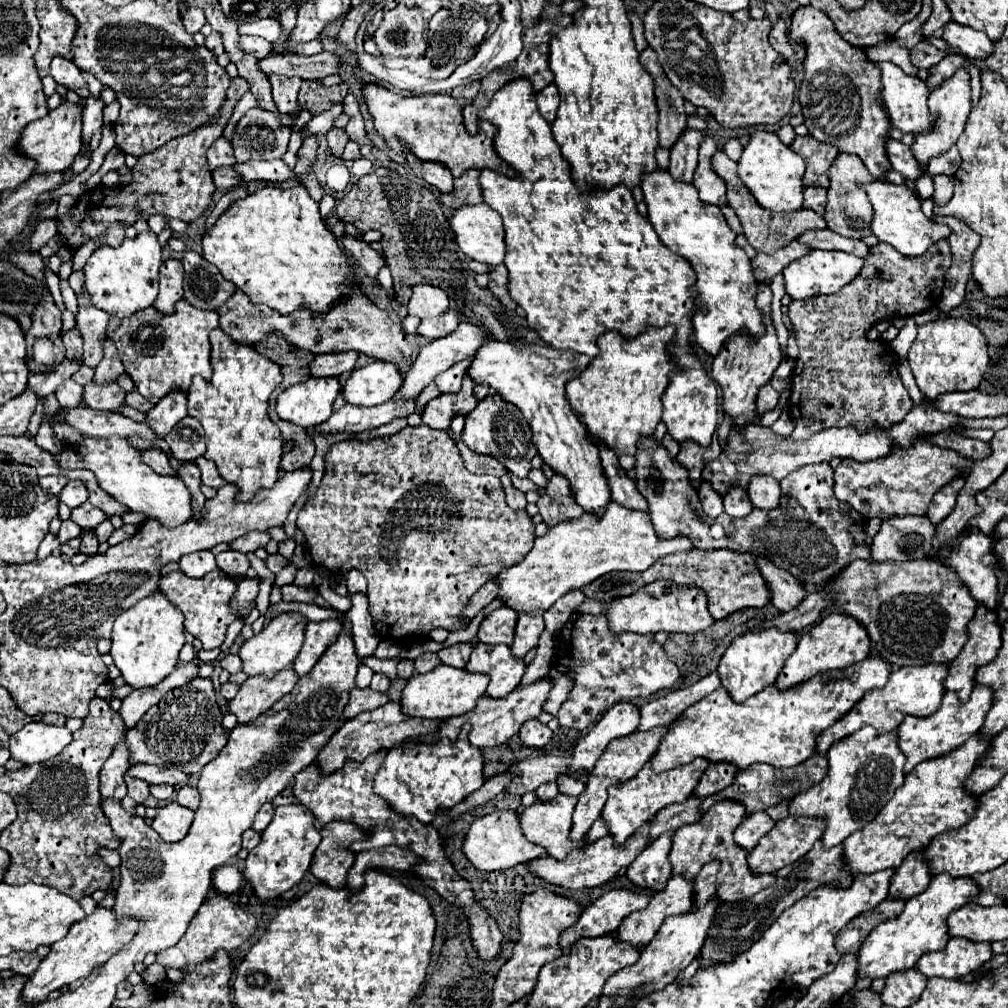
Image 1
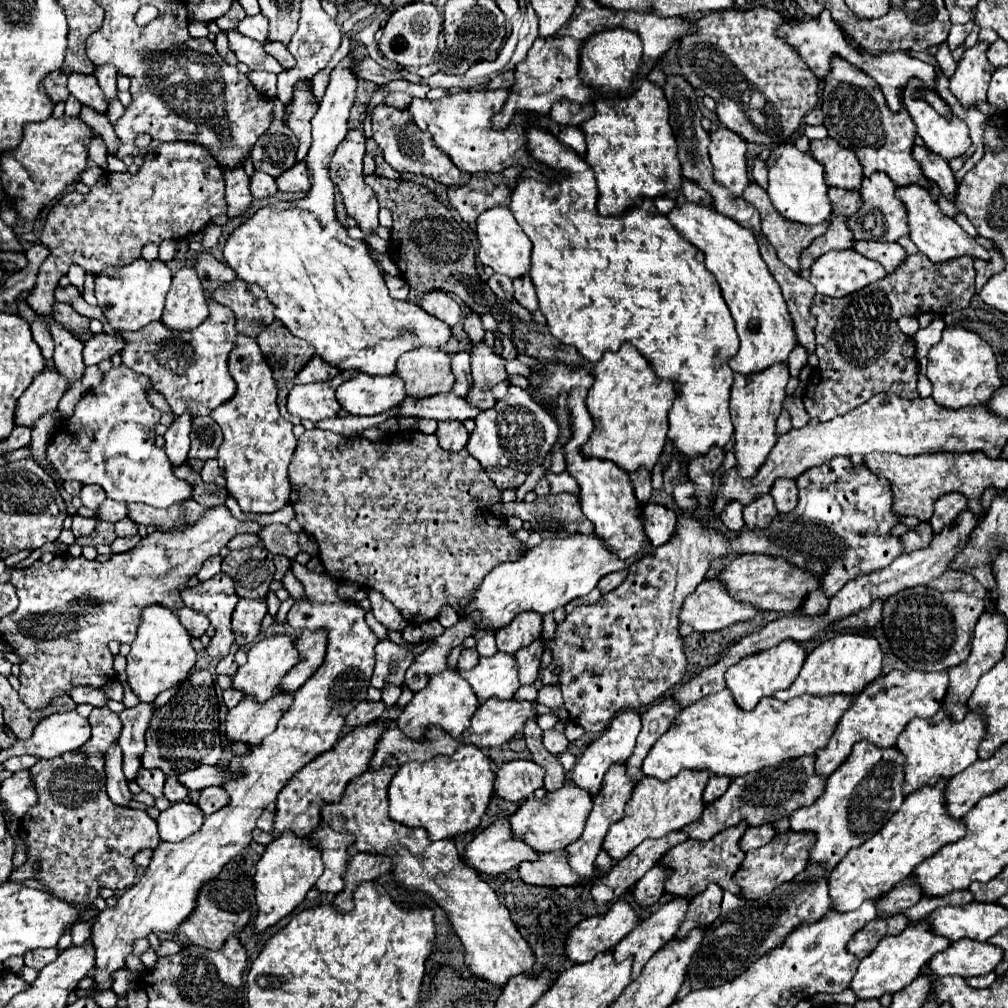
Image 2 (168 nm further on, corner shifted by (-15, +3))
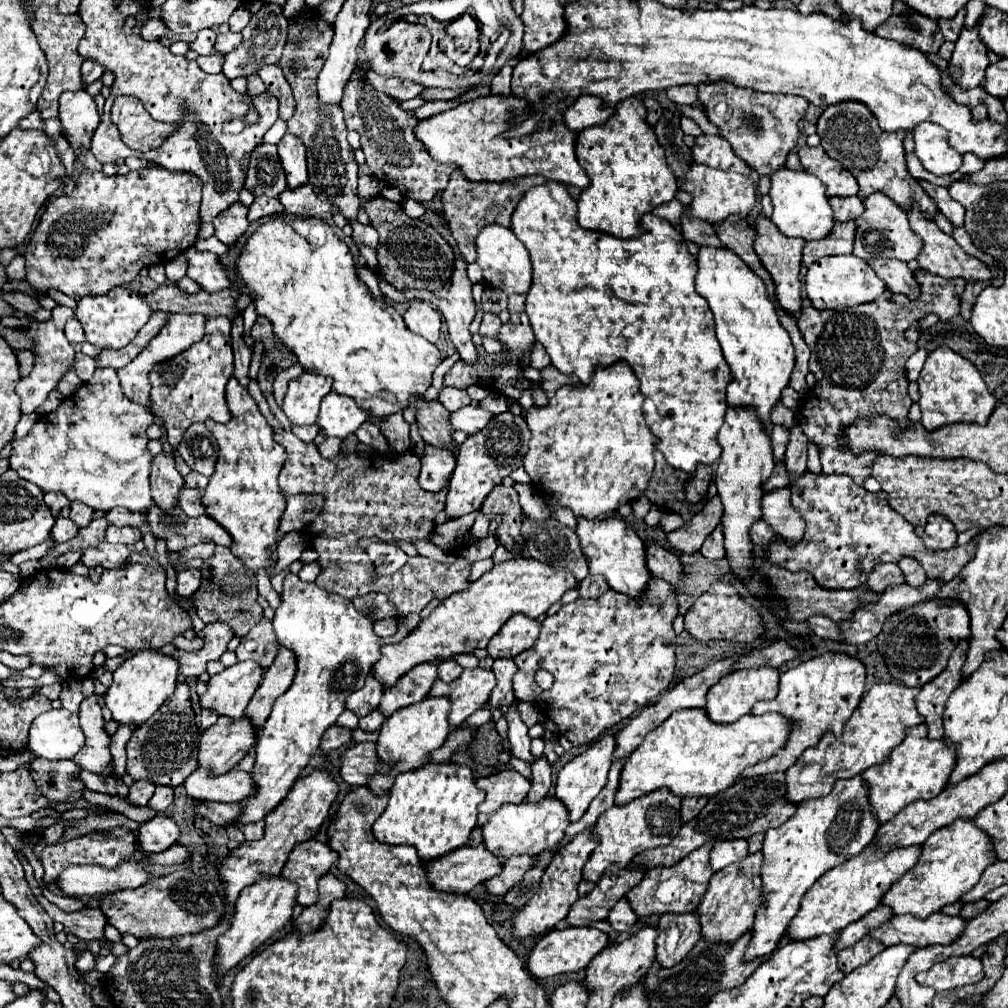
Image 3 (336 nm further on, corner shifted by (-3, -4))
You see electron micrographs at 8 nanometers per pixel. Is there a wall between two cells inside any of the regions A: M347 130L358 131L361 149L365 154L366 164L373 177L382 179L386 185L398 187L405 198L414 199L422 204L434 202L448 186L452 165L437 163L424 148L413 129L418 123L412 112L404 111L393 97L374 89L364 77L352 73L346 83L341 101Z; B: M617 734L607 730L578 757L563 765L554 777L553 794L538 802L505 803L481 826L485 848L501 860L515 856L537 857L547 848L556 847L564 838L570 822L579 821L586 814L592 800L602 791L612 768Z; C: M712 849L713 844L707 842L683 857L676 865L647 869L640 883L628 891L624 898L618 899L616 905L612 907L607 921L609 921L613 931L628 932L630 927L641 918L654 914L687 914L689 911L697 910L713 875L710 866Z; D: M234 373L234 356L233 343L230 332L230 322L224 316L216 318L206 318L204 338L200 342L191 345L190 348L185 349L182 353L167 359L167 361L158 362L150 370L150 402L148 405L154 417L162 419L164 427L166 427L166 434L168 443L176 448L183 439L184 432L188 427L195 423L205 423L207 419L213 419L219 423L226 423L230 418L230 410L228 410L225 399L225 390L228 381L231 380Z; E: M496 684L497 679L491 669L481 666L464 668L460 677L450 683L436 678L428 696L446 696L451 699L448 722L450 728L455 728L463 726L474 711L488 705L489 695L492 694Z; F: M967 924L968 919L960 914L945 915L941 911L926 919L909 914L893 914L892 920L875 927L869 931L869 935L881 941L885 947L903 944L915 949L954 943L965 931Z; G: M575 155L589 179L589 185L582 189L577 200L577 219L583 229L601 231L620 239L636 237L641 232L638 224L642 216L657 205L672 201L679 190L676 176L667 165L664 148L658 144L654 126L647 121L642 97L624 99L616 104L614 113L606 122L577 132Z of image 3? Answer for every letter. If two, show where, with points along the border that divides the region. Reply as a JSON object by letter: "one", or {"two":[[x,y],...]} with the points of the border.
{"A":"one","B":{"two":[[552,794],[567,809],[569,822]]},"C":{"two":[[625,895],[628,904],[639,919]]},"D":"one","E":"one","F":"one","G":"one"}

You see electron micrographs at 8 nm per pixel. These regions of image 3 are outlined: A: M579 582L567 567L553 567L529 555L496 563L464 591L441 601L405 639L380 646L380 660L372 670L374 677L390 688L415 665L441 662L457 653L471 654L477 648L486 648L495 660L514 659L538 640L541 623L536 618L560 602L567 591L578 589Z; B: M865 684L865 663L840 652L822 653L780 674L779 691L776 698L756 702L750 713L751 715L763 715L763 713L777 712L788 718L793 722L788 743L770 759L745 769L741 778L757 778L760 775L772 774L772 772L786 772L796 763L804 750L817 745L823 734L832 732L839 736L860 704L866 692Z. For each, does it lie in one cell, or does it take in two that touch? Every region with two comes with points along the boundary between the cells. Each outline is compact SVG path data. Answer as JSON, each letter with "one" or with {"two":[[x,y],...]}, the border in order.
{"A":{"two":[[535,619],[521,613],[514,614],[498,630],[486,647]]},"B":"one"}

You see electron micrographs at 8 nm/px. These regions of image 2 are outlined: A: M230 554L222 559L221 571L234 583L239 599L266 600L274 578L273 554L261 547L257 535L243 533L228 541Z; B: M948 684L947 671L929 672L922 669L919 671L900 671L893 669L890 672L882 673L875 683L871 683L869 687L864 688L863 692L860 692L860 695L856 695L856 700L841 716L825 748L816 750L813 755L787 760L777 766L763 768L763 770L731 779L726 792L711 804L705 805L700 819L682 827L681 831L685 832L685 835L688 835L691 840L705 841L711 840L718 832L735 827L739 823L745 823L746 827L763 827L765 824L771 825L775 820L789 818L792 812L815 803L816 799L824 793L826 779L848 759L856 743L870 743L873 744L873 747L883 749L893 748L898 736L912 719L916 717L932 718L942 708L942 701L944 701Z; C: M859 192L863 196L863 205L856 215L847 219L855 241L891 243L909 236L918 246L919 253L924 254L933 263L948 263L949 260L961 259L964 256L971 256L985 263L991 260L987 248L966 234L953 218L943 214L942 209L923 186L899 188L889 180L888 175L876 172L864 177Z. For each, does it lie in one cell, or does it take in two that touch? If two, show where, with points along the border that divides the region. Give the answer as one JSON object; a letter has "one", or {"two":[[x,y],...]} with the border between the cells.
{"A":{"two":[[260,545],[241,547],[231,551]]},"B":{"two":[[813,754],[813,769],[815,773],[826,778]]},"C":{"two":[[897,187],[894,194],[903,203],[906,210],[909,236]]}}

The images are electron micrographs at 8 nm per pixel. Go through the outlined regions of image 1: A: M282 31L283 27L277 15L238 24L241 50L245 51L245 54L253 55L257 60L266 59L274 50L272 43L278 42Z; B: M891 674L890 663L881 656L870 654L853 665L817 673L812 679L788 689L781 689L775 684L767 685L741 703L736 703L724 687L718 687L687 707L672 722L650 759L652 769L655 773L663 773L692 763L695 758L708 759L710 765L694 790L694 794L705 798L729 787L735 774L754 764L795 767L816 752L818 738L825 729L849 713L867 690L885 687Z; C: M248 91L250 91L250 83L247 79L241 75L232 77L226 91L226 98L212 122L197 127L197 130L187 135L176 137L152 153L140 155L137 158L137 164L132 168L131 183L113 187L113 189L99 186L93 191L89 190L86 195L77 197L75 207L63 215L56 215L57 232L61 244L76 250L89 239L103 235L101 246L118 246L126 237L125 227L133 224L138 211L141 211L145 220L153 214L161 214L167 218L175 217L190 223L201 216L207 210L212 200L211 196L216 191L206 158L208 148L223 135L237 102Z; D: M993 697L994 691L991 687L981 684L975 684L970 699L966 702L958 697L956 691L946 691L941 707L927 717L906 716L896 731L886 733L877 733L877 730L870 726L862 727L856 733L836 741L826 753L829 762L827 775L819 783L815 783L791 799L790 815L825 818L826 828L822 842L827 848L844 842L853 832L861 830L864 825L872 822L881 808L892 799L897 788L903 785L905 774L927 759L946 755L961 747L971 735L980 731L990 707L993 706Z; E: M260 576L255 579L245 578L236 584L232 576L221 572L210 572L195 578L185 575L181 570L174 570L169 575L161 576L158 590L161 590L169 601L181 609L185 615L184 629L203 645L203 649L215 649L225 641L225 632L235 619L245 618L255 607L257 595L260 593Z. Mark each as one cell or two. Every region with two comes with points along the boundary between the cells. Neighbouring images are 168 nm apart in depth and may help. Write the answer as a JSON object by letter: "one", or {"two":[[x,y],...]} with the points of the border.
{"A":{"two":[[240,34],[261,36],[271,43]]},"B":{"two":[[710,762],[731,762],[740,769]]},"C":"one","D":{"two":[[896,731],[899,747],[905,757],[903,765],[905,773]]},"E":{"two":[[237,584],[233,604],[239,616]]}}

